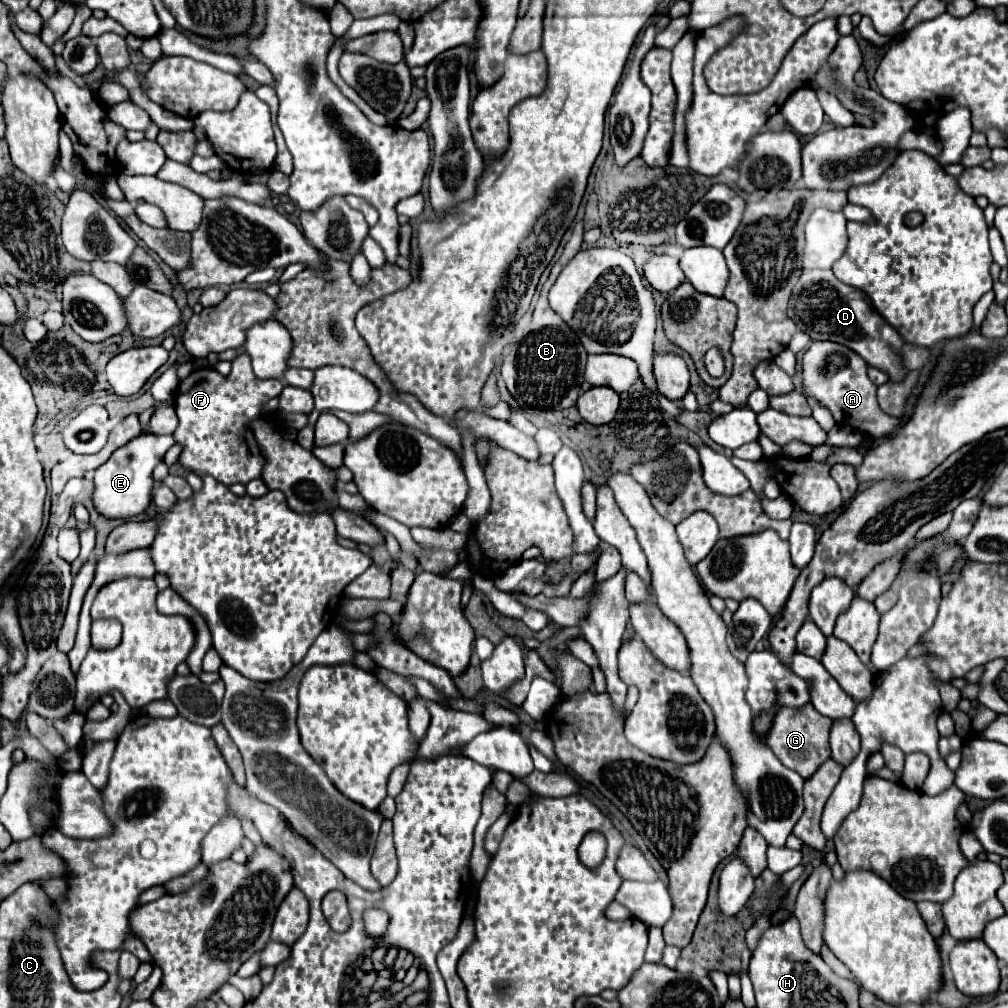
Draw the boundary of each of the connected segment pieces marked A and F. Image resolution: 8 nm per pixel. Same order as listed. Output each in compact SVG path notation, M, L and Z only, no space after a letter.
M813 342L809 346L801 360L801 386L805 390L805 396L813 398L833 414L837 424L851 426L877 440L883 434L889 436L899 426L897 418L885 414L879 408L875 398L877 386L867 376L867 362L859 354L841 344Z
M241 354L233 362L231 374L221 376L213 368L203 368L191 372L181 384L175 396L179 426L175 430L175 440L185 446L179 456L183 468L203 476L209 474L225 486L247 484L261 476L265 458L257 446L249 422L261 416L261 406L271 398L279 396L283 390L277 378L257 378L251 370L249 356Z

